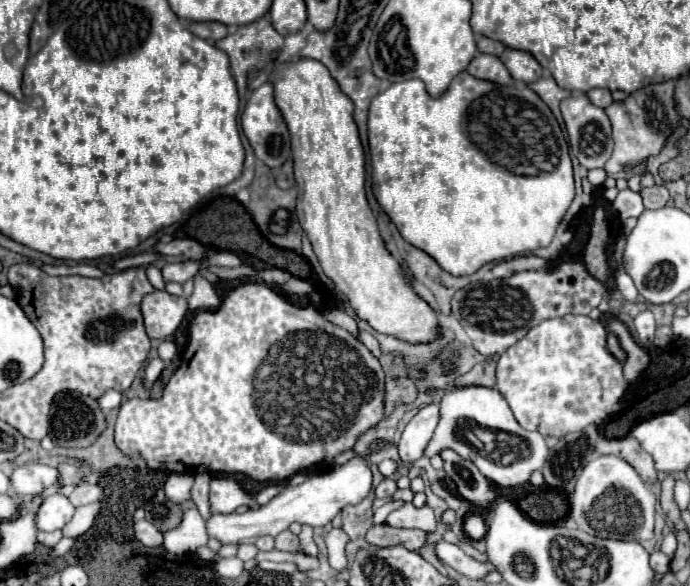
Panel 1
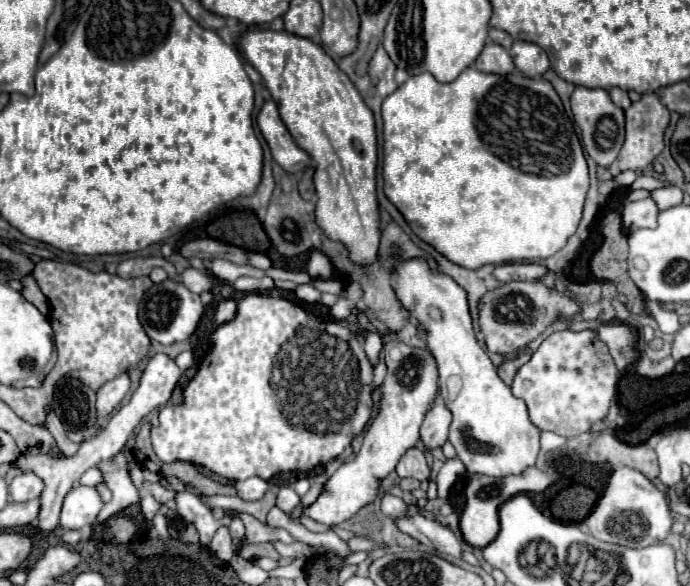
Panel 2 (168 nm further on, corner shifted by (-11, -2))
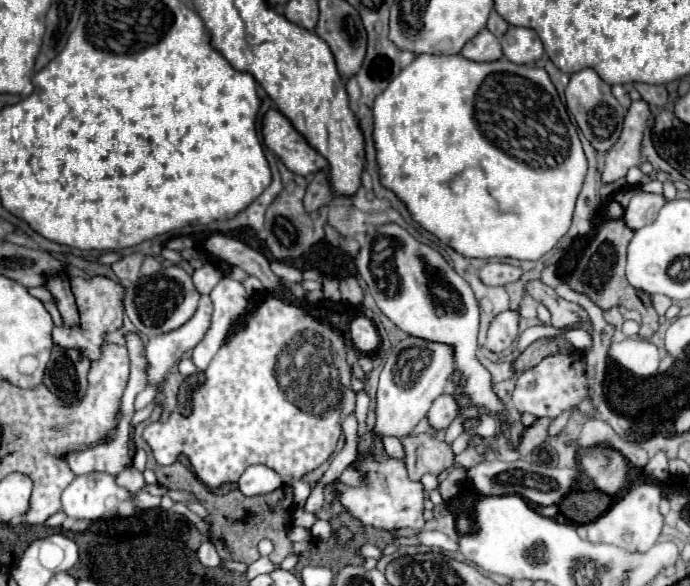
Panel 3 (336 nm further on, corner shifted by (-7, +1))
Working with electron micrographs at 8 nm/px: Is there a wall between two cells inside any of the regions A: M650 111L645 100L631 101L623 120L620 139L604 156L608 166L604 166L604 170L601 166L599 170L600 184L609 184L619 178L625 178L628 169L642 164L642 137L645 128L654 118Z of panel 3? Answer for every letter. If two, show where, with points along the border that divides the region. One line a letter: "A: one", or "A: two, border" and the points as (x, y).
A: one

